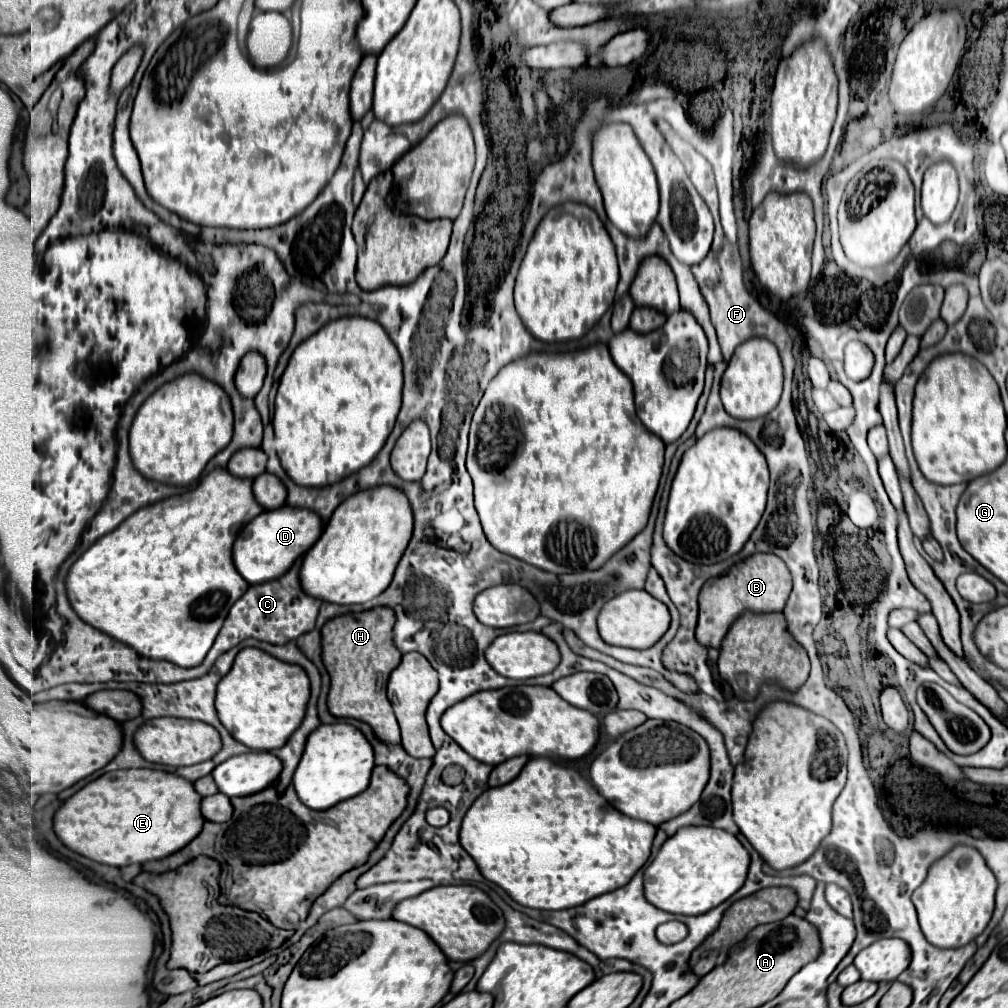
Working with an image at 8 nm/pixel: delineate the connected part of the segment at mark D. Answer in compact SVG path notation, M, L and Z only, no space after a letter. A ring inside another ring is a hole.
M282 506L276 510L264 510L250 524L246 524L236 538L234 564L248 584L262 584L280 578L284 572L288 572L298 556L312 548L312 544L320 538L322 528L324 522L320 516L316 516L316 512L308 512L308 508Z

